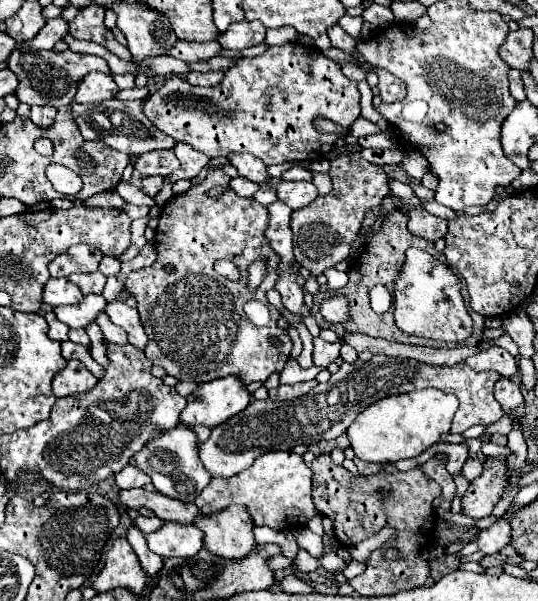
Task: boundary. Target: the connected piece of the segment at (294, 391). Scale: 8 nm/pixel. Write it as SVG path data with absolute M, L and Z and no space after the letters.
M311 380L311 382L301 382L301 384L293 384L293 386L287 386L287 384L281 384L279 388L273 388L269 390L269 398L271 400L295 400L303 394L307 394L311 388L317 386L317 380Z

